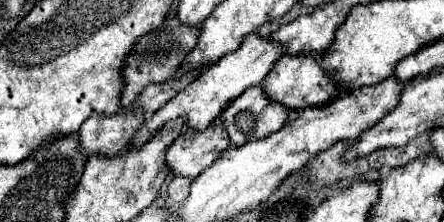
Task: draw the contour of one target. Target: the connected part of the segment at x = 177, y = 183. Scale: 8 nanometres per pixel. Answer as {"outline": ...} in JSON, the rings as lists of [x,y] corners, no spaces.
{"outline":[[[184,176],[172,178],[172,182],[168,186],[168,202],[172,206],[180,206],[184,202],[184,198],[190,194],[190,184],[192,184],[192,178],[184,178]]]}

